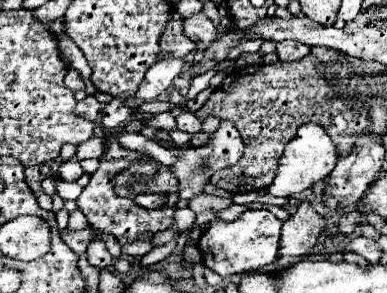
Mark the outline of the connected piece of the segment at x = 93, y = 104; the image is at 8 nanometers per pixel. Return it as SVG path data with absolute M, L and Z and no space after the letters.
M87 96L85 100L77 102L77 106L75 106L75 114L83 116L83 118L87 118L91 122L97 122L99 112L101 112L101 104L99 104L99 100L95 96Z

